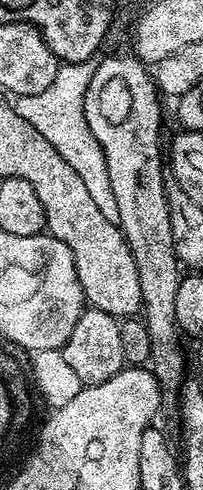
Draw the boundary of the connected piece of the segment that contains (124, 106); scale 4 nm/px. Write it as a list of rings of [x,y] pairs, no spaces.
[[[131,52],[128,53],[116,53],[97,64],[84,92],[84,114],[94,139],[104,152],[110,187],[118,202],[115,220],[124,232],[138,267],[138,283],[144,299],[142,320],[149,329],[152,344],[151,371],[165,394],[179,394],[186,376],[184,353],[180,350],[182,334],[176,325],[174,302],[178,296],[182,264],[176,257],[171,231],[168,186],[164,179],[166,157],[160,154],[162,97],[149,66]]]

